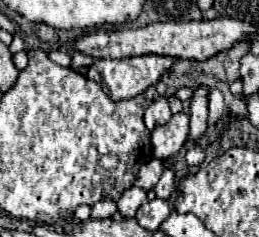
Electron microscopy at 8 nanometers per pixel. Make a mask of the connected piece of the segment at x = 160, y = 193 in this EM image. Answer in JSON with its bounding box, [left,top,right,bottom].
[155,168,175,200]

